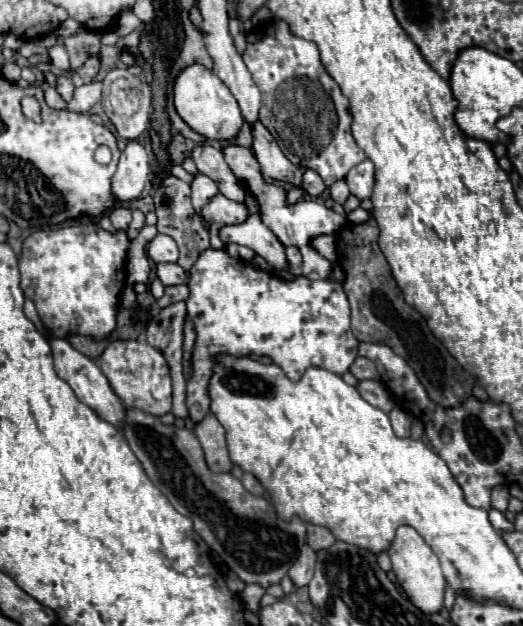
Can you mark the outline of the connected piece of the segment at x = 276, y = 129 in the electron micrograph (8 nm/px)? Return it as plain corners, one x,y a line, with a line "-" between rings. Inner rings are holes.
274,20
254,30
254,40
244,52
244,64
262,92
260,122
270,130
292,164
318,172
324,184
332,186
352,166
366,160
364,150
350,132
348,98
322,66
314,42
294,36
284,20

